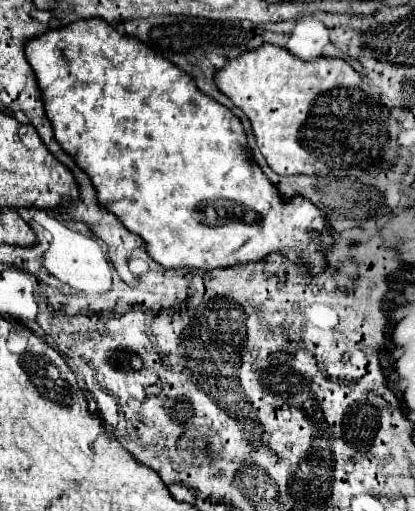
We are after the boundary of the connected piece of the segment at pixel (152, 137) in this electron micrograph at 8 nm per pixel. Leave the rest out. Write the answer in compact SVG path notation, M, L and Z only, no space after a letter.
M85 19L85 21L75 21L69 23L67 27L61 29L51 29L35 39L29 39L25 45L25 59L31 65L39 91L41 91L41 101L45 107L45 115L51 121L53 133L57 143L67 155L73 155L73 161L79 163L79 169L83 169L97 193L97 201L101 207L105 207L109 213L113 213L131 233L139 235L145 241L145 249L153 261L157 261L163 267L177 269L177 267L187 267L187 269L219 269L219 267L229 267L235 263L249 263L249 261L261 261L273 251L283 253L289 257L293 263L299 259L299 263L307 263L311 271L321 271L323 269L323 259L319 259L319 243L333 243L331 237L325 235L325 215L321 215L321 209L317 209L309 199L305 197L293 197L289 203L285 203L277 189L271 185L271 181L263 175L261 167L253 163L253 159L247 155L243 147L239 147L239 135L245 135L241 121L223 105L215 103L211 97L203 95L197 87L195 81L175 67L169 59L163 59L161 55L153 53L147 45L139 43L139 39L121 35L113 25L107 25L103 19Z

